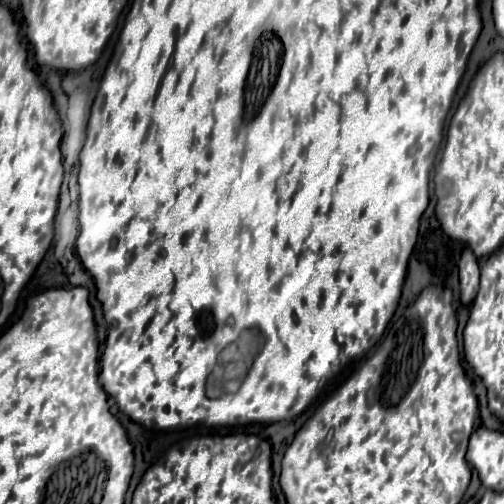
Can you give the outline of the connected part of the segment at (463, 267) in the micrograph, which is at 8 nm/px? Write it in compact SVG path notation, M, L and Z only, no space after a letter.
M468 247L462 251L458 269L460 269L460 299L464 305L470 305L478 293L480 267L478 267L476 255Z

